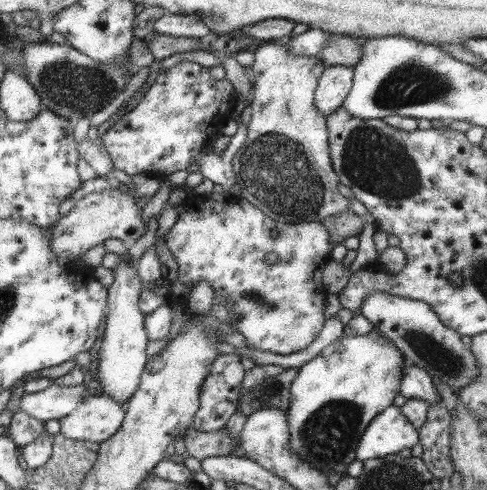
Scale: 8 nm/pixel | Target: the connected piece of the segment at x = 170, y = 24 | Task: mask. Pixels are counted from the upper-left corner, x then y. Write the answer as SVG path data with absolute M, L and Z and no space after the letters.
M164 14L153 22L152 33L159 35L196 38L205 36L210 30L199 22L195 16L179 16L175 14Z

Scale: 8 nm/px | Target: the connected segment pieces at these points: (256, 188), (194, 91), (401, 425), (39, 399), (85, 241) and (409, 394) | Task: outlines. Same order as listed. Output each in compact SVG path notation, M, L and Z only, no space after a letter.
M273 40L254 42L251 79L254 83L247 137L233 155L231 164L240 196L276 224L321 222L327 216L350 210L347 199L337 191L337 175L329 159L326 121L313 104L314 90L325 66L315 57L295 56L286 45Z
M180 61L164 71L159 70L154 82L147 86L147 92L143 93L139 102L135 102L135 107L103 135L102 146L105 147L111 159L111 165L115 170L139 177L147 172L165 177L171 172L186 170L191 159L198 156L200 148L209 135L218 131L218 126L221 124L215 124L214 121L222 113L226 99L233 92L235 90L227 79L213 79L209 73L209 67L195 62Z
M387 406L371 420L363 430L355 450L355 459L360 462L398 454L418 442L418 430L407 421L397 406Z
M52 382L40 392L23 394L20 397L20 407L24 414L41 422L45 420L59 420L88 396L82 385L58 386Z
M117 188L89 193L75 201L69 212L60 215L58 221L51 227L53 232L49 237L49 240L52 240L49 241L49 250L55 257L82 256L87 249L102 244L106 238L117 238L129 247L147 229L142 222L140 212L138 197L125 194Z
M406 359L402 360L402 374L399 380L399 394L405 399L417 399L428 405L439 404L438 396L432 384L432 379L425 370L414 366Z

